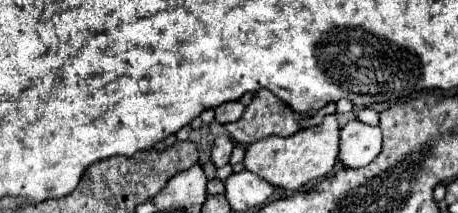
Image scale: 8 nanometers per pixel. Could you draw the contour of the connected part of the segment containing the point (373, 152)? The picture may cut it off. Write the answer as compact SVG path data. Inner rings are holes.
M351 120L341 128L341 152L339 160L347 168L367 166L381 152L379 126L367 126L359 120Z

